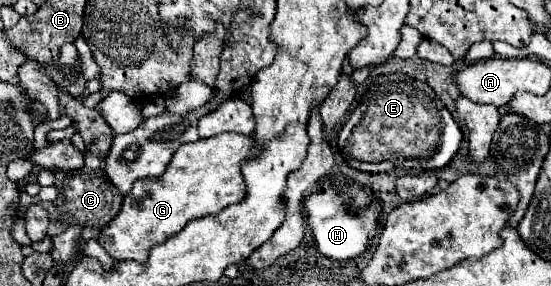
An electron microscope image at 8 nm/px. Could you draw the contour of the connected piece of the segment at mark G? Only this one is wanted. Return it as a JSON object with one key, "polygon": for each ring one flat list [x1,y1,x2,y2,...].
{"polygon":[[223,133,181,145,161,177,145,177,133,183,133,189,123,199,119,215,103,227,97,237,99,245,115,261,133,259,143,263,151,247,177,235,189,221,219,213,221,209,243,201,245,181,241,177,241,161,259,151,253,137,237,133]]}

